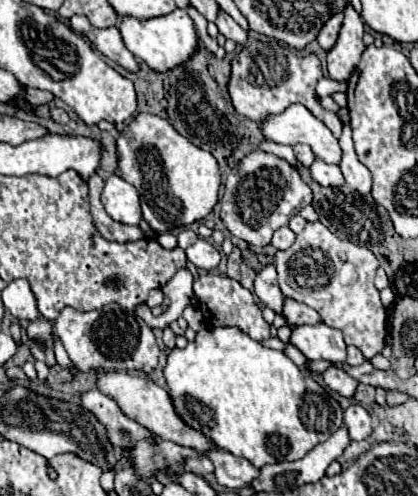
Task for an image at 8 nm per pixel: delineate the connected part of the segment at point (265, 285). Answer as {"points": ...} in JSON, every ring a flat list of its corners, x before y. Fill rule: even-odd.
{"points":[[268,264,268,266,264,266,258,272,258,276,254,280,254,292,276,314,282,312,282,300,284,300,284,296,280,292,280,286,278,286,278,280,276,280,276,268,274,268,274,264]]}

